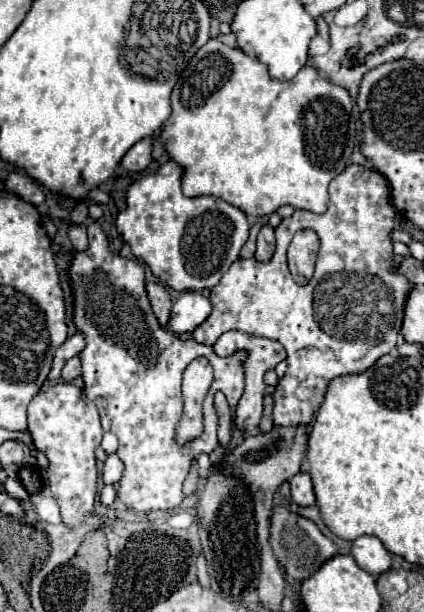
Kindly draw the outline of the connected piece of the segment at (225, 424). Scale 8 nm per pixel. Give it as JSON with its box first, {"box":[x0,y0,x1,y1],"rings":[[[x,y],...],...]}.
{"box":[214,392,234,446],"rings":[[[222,392],[216,394],[214,398],[214,404],[218,408],[218,414],[220,414],[220,428],[218,428],[218,440],[220,440],[220,446],[228,446],[230,440],[232,440],[232,430],[234,430],[234,416],[232,416],[232,410],[224,398]]]}

